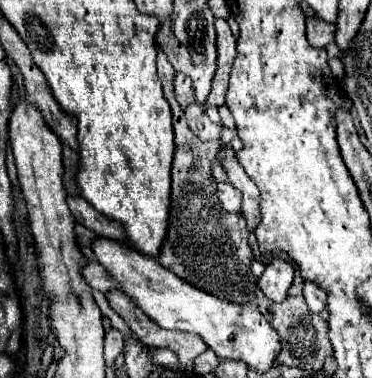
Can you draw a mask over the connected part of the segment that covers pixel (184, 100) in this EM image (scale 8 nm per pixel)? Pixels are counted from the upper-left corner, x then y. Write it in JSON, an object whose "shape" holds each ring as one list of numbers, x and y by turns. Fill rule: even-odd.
{"shape":[[178,73,176,79,174,79,174,93,176,93,176,99,182,107,188,107,190,103,196,103,192,81,190,81,190,77,186,77,182,73]]}

